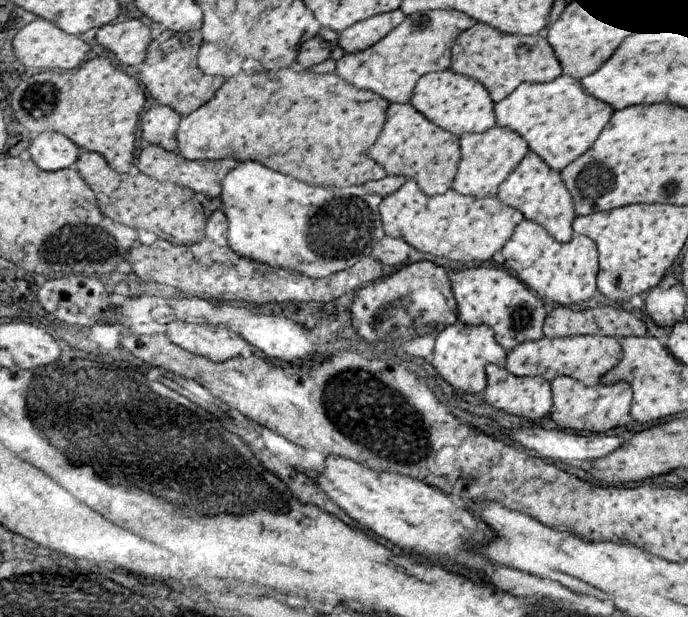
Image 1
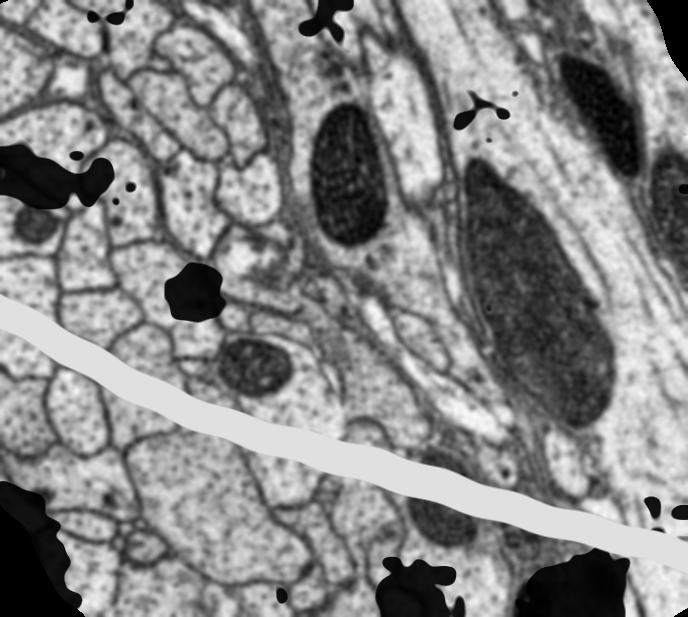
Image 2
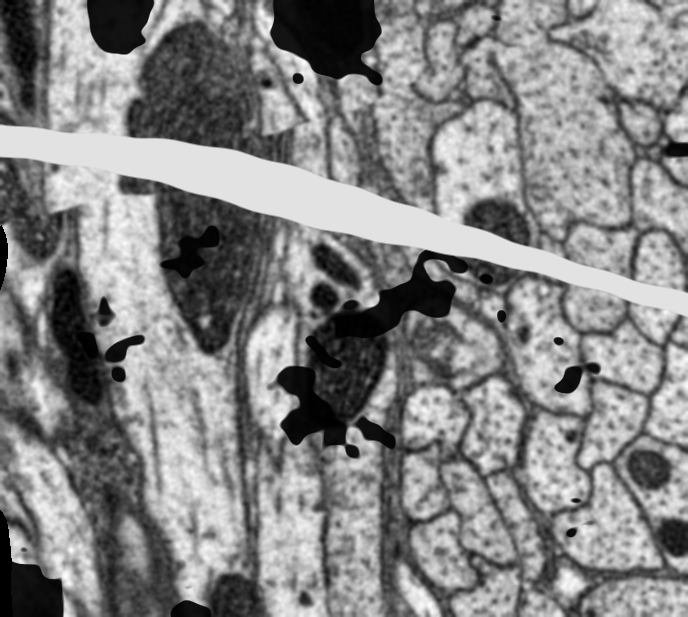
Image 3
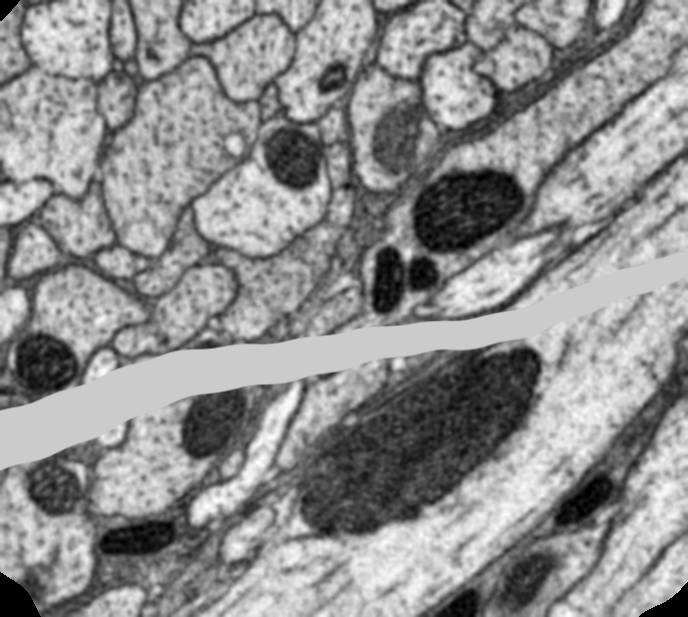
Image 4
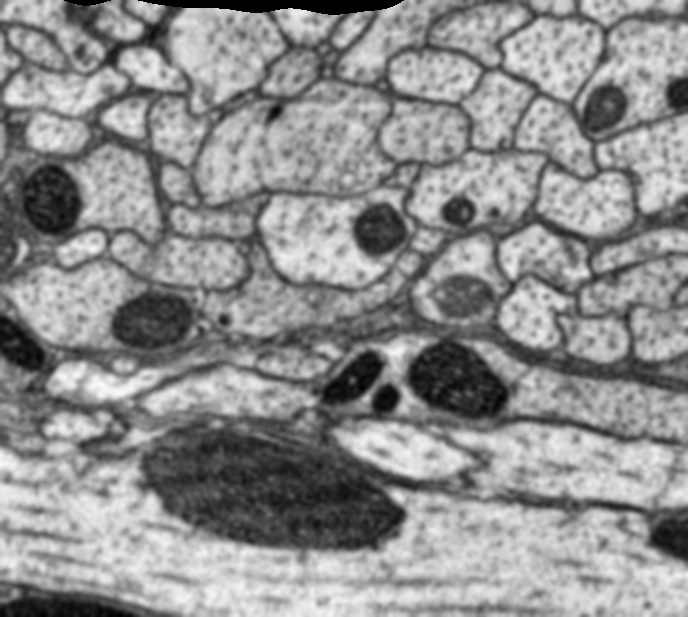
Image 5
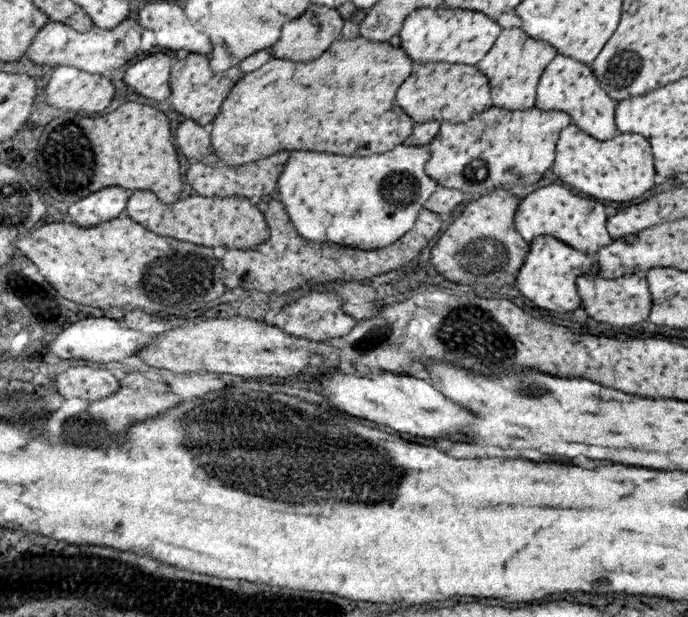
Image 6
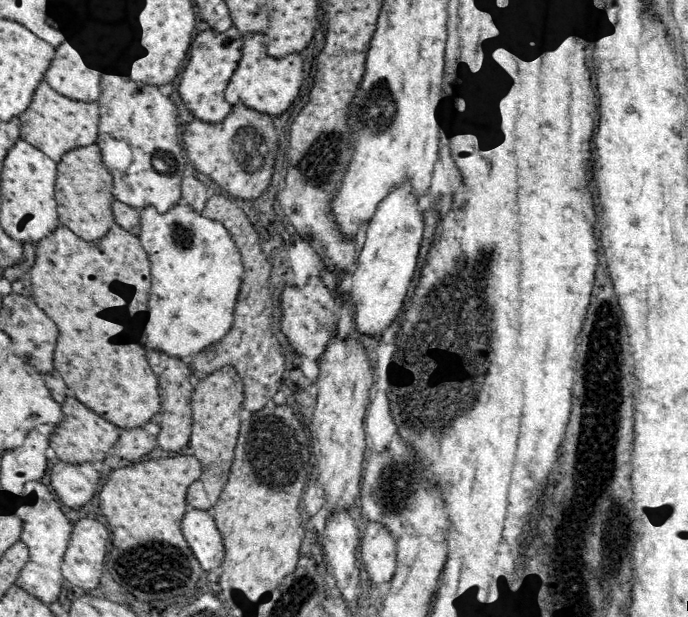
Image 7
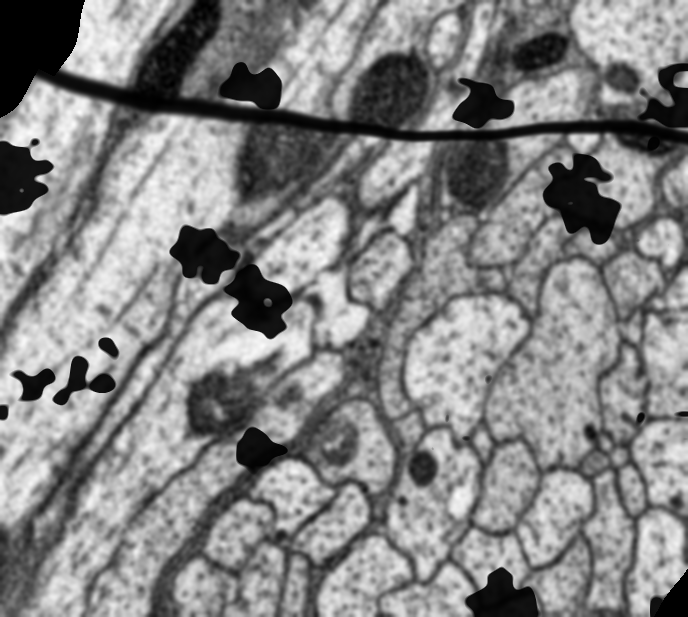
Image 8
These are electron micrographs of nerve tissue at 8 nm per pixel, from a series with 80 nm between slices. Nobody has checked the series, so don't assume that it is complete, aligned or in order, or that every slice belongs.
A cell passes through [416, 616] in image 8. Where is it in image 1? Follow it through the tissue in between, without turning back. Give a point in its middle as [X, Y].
[535, 189]

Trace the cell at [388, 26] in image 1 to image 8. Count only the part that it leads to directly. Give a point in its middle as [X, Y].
[631, 489]

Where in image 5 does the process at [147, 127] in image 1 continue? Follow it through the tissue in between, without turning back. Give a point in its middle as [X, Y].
[176, 184]

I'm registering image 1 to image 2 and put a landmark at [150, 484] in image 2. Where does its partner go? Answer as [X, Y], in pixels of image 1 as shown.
[353, 100]

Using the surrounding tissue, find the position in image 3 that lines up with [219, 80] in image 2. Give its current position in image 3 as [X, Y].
[427, 525]

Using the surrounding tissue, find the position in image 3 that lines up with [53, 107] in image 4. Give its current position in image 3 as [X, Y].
[669, 62]

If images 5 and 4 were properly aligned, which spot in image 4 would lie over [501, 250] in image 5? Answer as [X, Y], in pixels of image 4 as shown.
[389, 62]

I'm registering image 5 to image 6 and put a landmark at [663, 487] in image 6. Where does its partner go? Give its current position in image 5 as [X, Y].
[650, 524]

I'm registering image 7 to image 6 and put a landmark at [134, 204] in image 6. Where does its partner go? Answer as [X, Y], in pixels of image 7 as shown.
[200, 506]

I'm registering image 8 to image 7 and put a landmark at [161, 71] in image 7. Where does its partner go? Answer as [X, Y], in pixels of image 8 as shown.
[377, 549]

